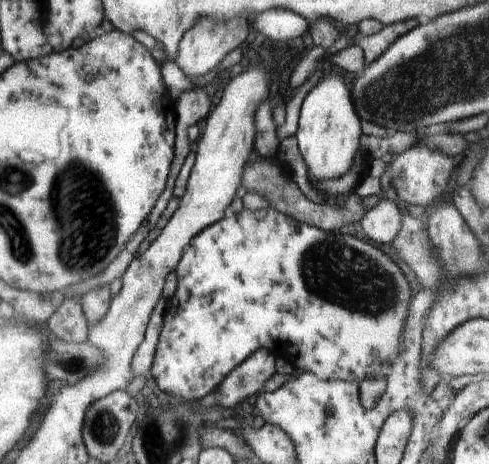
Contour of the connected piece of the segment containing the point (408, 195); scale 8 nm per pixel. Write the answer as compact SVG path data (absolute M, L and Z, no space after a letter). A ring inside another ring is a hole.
M422 142L410 146L388 165L388 175L391 187L404 204L416 204L416 206L430 206L434 200L442 198L445 193L448 180L454 169L453 156L448 156L440 150L434 150Z

